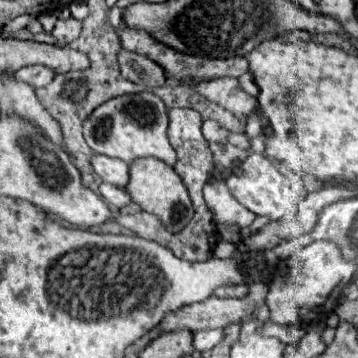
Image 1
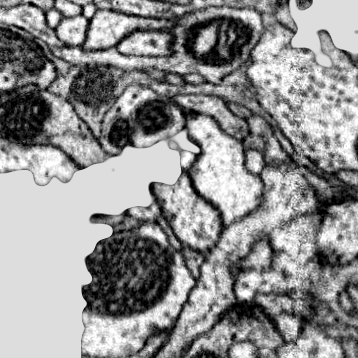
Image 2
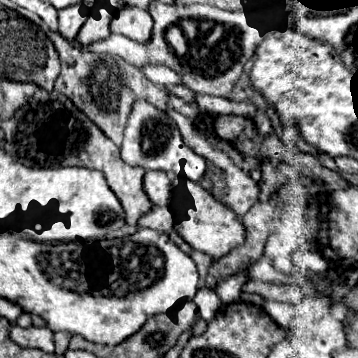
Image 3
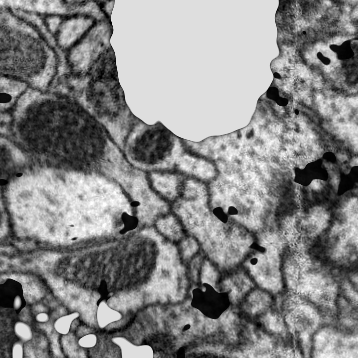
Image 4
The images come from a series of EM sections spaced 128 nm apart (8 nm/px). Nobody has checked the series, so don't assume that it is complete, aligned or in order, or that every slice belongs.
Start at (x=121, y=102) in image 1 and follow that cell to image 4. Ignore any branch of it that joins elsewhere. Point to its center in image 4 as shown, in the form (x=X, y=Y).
(x=153, y=149)

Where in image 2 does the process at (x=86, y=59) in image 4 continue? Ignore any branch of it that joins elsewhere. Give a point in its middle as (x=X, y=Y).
(x=107, y=28)

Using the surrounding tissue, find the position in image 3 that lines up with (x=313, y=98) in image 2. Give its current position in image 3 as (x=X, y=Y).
(x=304, y=95)

